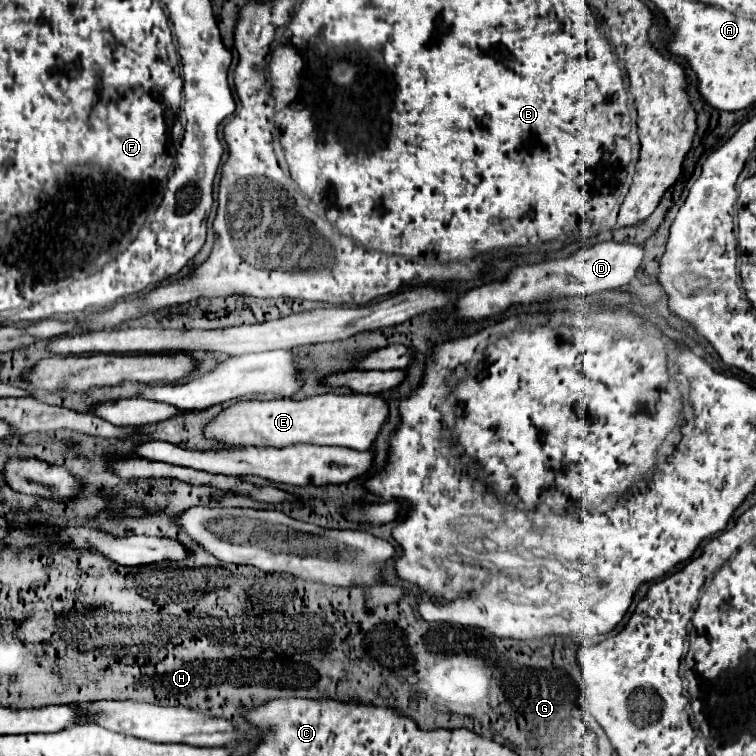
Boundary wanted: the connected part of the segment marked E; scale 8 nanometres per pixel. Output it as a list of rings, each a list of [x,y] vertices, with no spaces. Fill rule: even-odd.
[[[320,394],[302,402],[280,398],[270,402],[244,400],[222,410],[212,424],[206,426],[206,438],[222,440],[234,446],[276,446],[290,444],[320,444],[320,446],[348,446],[356,450],[370,450],[380,428],[388,420],[388,402],[376,394]]]

